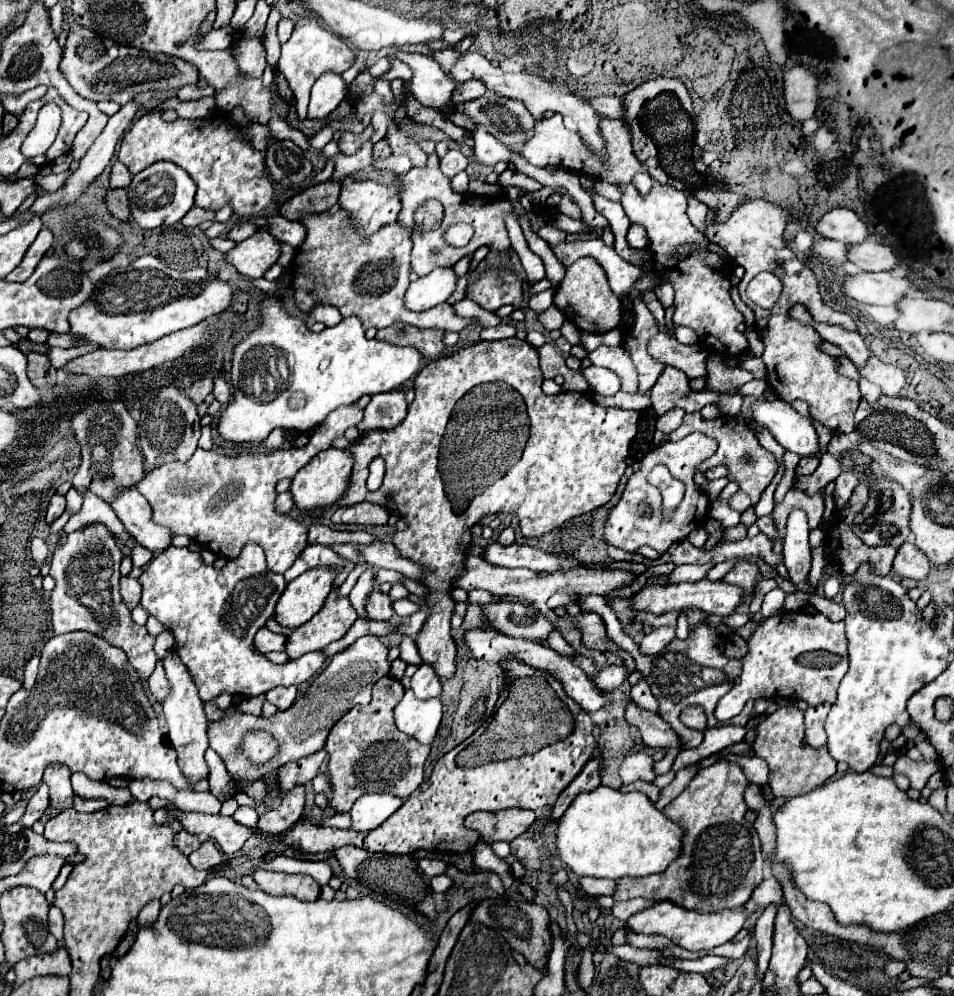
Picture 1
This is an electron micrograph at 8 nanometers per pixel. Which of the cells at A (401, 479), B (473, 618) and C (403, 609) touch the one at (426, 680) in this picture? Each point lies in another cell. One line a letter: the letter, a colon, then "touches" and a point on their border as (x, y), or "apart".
A: touches (434, 670)
B: apart
C: apart

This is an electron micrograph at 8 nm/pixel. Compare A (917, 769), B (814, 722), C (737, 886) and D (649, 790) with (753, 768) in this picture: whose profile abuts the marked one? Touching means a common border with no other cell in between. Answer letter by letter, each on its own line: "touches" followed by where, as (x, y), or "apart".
A: apart
B: apart
C: touches (739, 767)
D: apart

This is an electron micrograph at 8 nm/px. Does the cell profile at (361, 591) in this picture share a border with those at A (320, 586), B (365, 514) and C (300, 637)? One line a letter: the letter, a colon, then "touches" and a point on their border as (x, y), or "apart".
A: apart
B: apart
C: touches (353, 606)

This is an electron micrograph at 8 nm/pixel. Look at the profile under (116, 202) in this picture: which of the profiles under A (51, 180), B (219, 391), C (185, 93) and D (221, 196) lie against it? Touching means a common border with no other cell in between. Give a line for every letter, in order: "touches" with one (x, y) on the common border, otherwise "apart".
A: apart
B: apart
C: apart
D: apart

